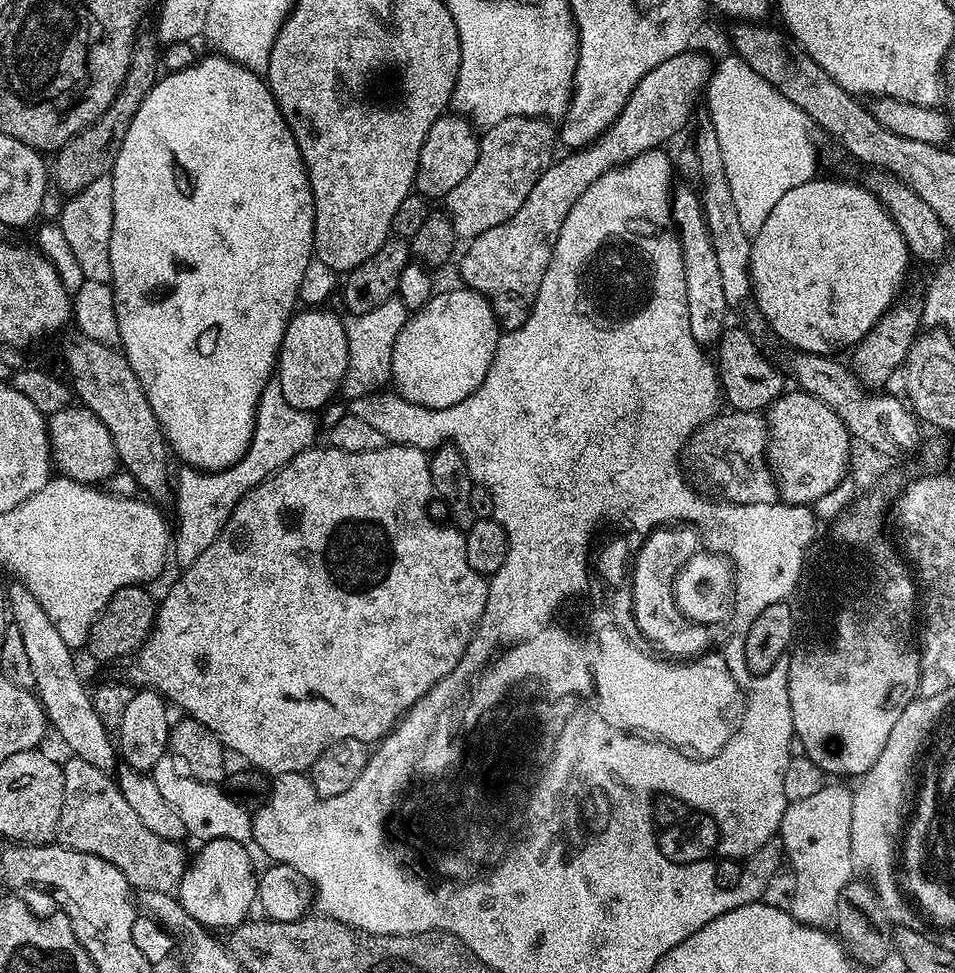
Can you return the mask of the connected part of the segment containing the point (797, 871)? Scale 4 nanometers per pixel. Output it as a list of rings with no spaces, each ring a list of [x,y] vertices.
[[[824,786],[810,798],[789,803],[780,823],[778,839],[795,879],[790,911],[798,922],[811,928],[823,929],[835,921],[836,911],[842,903],[840,895],[852,880],[852,794],[851,787]]]

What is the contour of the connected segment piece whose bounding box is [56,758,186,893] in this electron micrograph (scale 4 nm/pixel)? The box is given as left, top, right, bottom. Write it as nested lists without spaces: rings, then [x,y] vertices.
[[[79,758],[68,759],[62,764],[64,797],[62,814],[56,827],[59,843],[66,848],[94,854],[118,866],[133,889],[167,893],[176,890],[186,867],[181,845],[174,840],[158,838],[158,834],[146,830],[138,814],[134,814],[130,802],[122,798],[120,787],[107,771]]]

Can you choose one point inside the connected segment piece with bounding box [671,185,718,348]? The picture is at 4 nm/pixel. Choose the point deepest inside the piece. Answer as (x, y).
(688, 219)

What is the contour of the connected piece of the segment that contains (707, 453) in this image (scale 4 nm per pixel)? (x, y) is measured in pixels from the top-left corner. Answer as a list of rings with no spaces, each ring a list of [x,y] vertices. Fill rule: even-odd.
[[[729,412],[717,415],[708,421],[699,432],[693,435],[686,448],[686,476],[697,489],[705,488],[724,500],[729,500],[732,506],[750,504],[753,506],[767,506],[777,503],[776,479],[772,477],[772,470],[768,467],[768,421],[763,415],[755,412]]]

